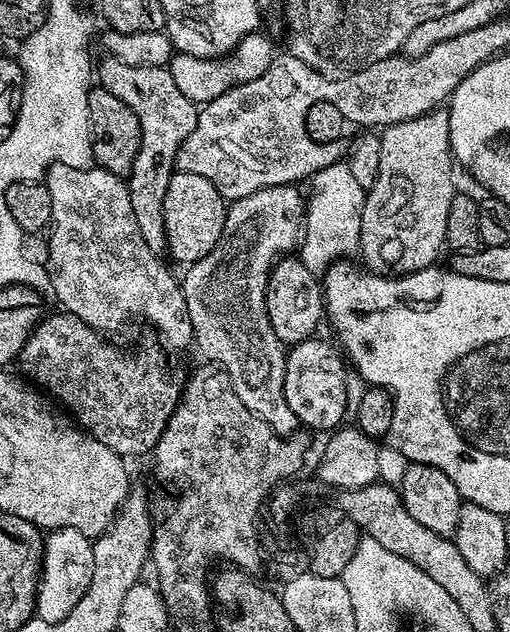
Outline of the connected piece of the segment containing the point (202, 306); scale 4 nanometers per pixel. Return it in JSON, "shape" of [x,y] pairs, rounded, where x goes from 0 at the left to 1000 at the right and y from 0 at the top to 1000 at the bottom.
{"shape":[[[576,293],[557,296],[520,296],[486,312],[457,316],[443,329],[439,369],[431,381],[392,413],[371,418],[363,424],[365,437],[355,437],[361,476],[369,483],[369,502],[376,508],[380,543],[398,555],[410,573],[435,582],[451,598],[463,628],[510,666],[527,672],[539,685],[567,691],[586,680],[588,671],[580,653],[565,647],[565,634],[557,634],[557,584],[561,582],[563,551],[533,527],[533,514],[525,508],[522,487],[522,453],[529,443],[529,427],[547,410],[567,405],[586,389],[594,373],[596,348],[602,323],[596,309]]]}

